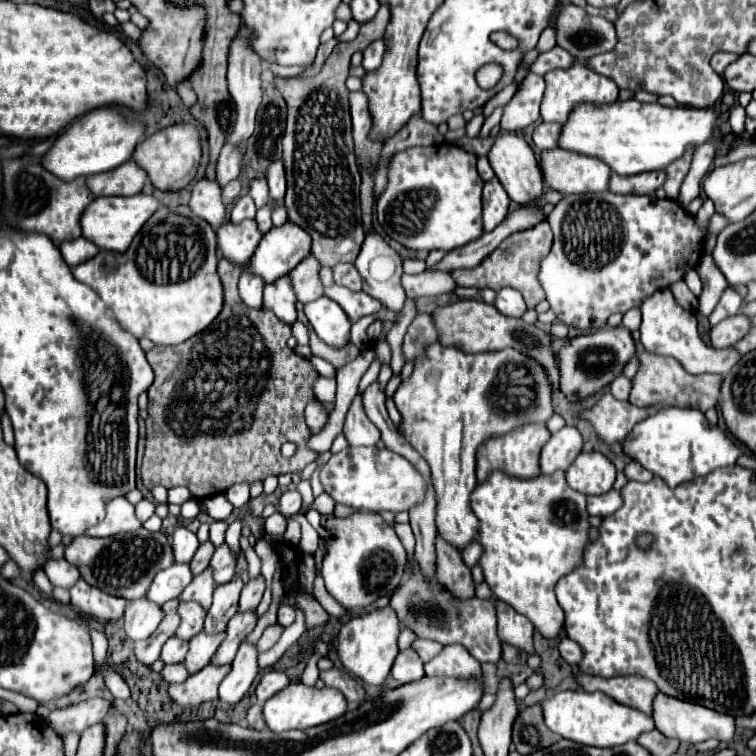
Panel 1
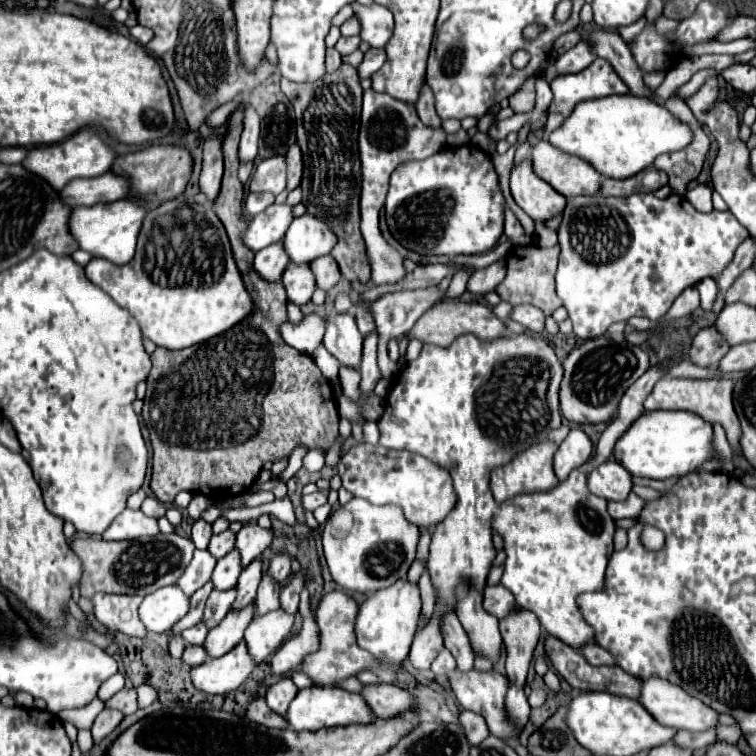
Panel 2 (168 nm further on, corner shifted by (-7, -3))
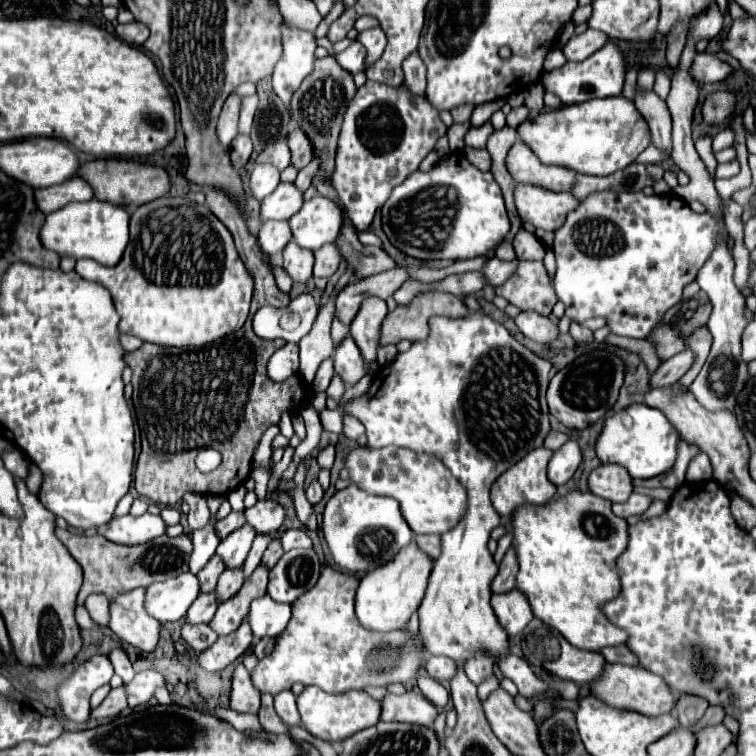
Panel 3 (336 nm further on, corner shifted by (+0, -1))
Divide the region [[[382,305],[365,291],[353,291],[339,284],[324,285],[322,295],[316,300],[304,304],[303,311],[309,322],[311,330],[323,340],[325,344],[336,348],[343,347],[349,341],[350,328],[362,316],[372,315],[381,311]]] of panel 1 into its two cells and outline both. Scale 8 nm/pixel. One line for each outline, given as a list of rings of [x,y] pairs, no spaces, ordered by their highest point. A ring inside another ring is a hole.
[[[339,284],[324,285],[322,295],[337,302],[352,323],[362,316],[372,315],[383,309],[382,305],[365,291],[349,290]]]
[[[321,295],[316,300],[305,303],[303,311],[311,324],[311,330],[314,330],[325,344],[339,348],[350,340],[352,322],[334,300]]]

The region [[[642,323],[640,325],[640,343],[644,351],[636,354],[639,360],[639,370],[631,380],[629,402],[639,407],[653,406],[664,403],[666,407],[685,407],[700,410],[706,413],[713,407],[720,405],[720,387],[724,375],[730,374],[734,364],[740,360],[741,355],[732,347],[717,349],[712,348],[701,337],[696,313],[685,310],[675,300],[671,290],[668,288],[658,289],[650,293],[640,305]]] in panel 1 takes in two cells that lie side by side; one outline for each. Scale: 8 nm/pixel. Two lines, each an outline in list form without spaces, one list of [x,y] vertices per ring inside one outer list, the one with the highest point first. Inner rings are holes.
[[[669,287],[650,293],[650,296],[641,302],[640,309],[643,316],[640,325],[640,343],[644,351],[669,356],[677,360],[685,371],[693,375],[706,373],[728,375],[733,365],[737,364],[741,358],[739,352],[732,347],[717,349],[706,343],[697,327],[696,313],[682,308],[673,297]]]
[[[643,351],[636,354],[639,360],[639,370],[631,380],[629,402],[639,407],[653,406],[664,403],[666,407],[685,407],[706,413],[713,407],[720,405],[720,387],[724,375],[698,374],[693,375],[682,368],[677,360],[652,352]]]

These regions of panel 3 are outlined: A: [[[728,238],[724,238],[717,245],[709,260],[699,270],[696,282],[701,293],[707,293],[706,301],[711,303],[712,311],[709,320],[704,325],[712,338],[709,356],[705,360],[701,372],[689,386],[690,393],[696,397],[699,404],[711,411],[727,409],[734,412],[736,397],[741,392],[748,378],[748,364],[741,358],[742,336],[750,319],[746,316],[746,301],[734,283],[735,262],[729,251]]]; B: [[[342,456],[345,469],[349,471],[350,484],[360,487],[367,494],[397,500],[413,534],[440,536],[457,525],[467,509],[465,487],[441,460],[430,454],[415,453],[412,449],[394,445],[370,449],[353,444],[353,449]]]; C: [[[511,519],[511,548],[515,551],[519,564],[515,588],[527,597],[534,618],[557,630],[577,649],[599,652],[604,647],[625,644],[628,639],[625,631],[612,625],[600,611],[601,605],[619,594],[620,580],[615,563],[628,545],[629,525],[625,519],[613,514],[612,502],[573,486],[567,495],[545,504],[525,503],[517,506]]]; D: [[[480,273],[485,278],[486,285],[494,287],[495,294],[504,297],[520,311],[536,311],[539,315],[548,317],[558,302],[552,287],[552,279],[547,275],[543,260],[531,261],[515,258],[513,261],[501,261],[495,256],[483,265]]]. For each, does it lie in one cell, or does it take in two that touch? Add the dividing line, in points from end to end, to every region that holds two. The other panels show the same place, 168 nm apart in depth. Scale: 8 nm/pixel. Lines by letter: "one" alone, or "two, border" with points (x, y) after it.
A: one
B: one
C: one
D: two, border (519, 260), (508, 278), (500, 285), (494, 287)

